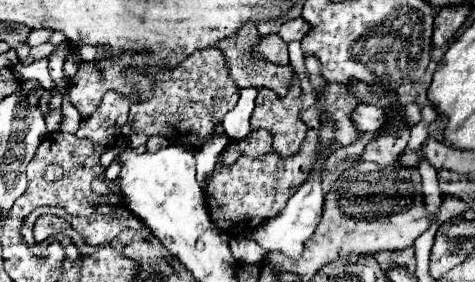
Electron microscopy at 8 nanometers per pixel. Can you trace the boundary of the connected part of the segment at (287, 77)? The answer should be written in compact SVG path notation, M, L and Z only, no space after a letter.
M244 25L234 37L220 41L232 79L240 87L268 87L274 89L278 97L286 97L294 79L292 65L272 65L262 59L250 61L250 47L256 45L256 39L256 25Z

